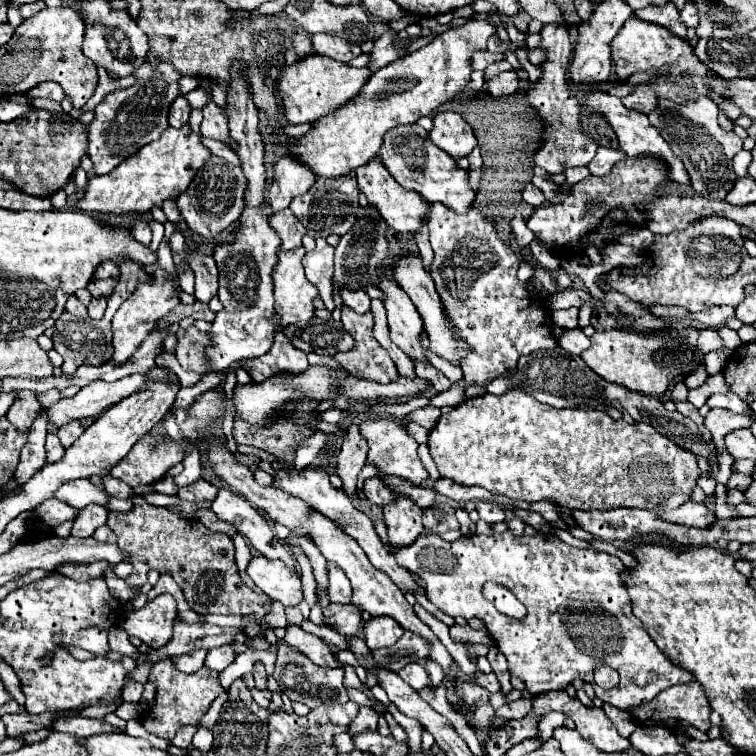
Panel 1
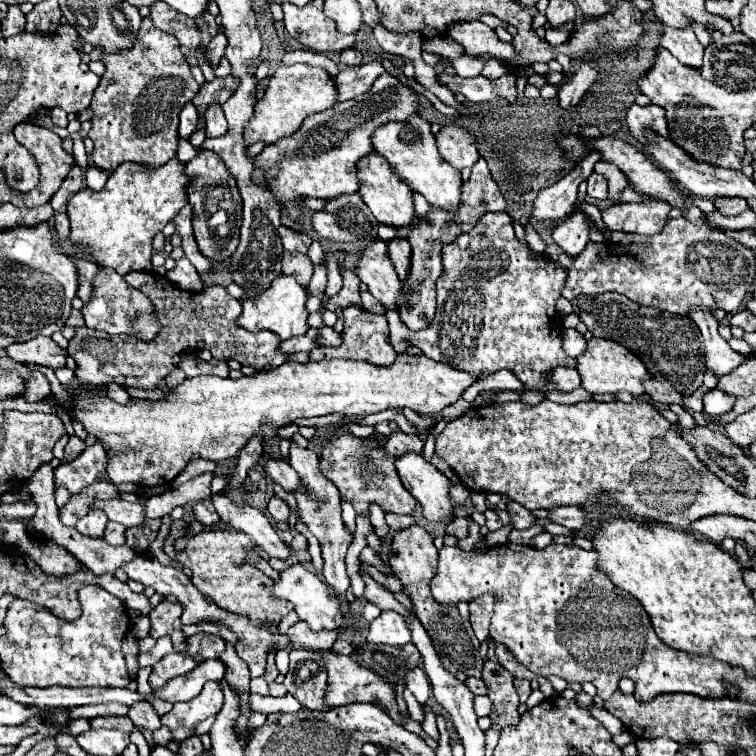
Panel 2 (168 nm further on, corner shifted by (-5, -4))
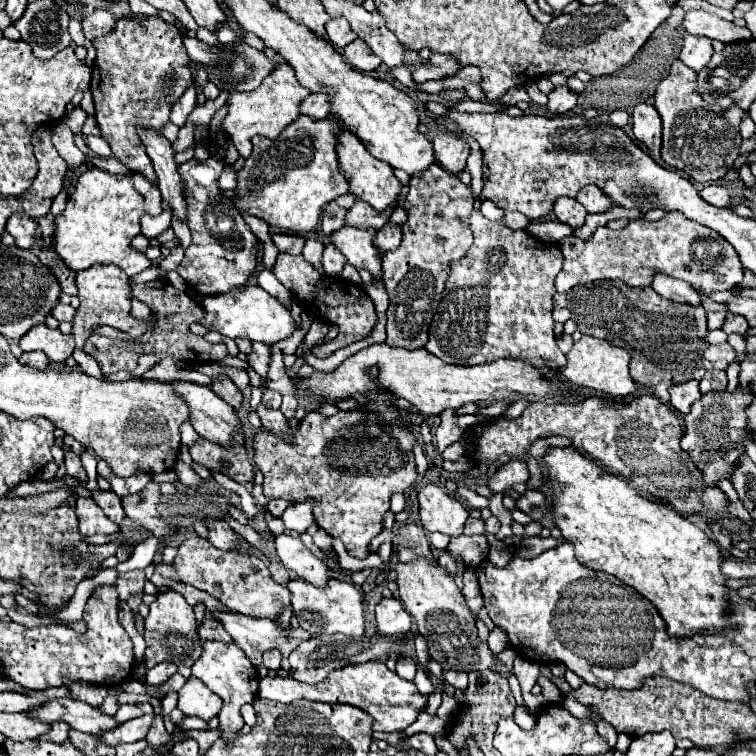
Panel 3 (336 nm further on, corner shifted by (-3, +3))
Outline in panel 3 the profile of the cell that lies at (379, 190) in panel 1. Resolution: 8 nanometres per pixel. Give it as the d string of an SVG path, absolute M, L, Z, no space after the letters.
M342 133L342 135L338 137L338 147L336 147L336 149L338 149L340 169L344 171L344 177L346 177L348 183L350 183L350 193L352 193L352 195L356 195L358 199L362 199L362 201L366 201L368 205L376 207L376 211L384 211L384 209L388 209L392 203L398 201L398 197L400 197L400 193L402 193L402 185L400 185L400 181L396 179L394 169L392 169L388 163L376 159L376 157L364 147L364 143L362 143L356 135L352 135L352 133Z

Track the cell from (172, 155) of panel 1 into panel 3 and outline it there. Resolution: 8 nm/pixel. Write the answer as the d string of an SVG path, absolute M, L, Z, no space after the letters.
M96 167L88 169L78 177L64 215L56 217L54 249L74 271L88 269L94 263L114 263L128 277L134 277L152 265L144 253L130 245L132 239L140 235L140 217L146 213L160 215L162 209L158 185L150 183L144 175L110 175Z

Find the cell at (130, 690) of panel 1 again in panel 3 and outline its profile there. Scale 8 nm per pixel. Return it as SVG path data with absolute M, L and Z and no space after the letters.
M154 713L154 721L152 721L152 727L150 727L148 735L146 735L146 739L148 739L150 747L158 747L158 745L164 745L166 741L170 741L170 737L172 737L172 735L168 735L168 733L166 733L166 729L164 729L164 723L162 723L162 717L160 717L158 713Z

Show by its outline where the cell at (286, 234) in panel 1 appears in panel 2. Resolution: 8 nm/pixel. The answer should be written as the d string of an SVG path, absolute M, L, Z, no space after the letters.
M280 226L278 228L278 234L280 234L280 240L282 240L284 250L288 250L288 252L302 252L302 254L308 252L308 246L310 246L312 240L306 234L294 232L294 230L286 228L286 226Z

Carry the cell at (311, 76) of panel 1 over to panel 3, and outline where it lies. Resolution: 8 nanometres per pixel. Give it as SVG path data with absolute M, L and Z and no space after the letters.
M288 63L278 65L266 79L264 83L248 93L230 93L228 99L228 113L222 121L222 129L226 131L226 137L232 139L236 145L238 153L242 157L250 155L250 139L254 135L262 135L268 139L278 139L280 133L294 123L300 117L300 103L308 97L308 89L302 87Z

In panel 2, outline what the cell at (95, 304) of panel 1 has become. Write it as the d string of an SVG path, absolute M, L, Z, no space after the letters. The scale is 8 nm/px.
M98 268L92 286L92 298L82 308L84 322L88 328L104 330L108 334L138 336L142 340L154 340L158 336L162 324L158 322L152 302L142 292L126 286L126 280L120 274L116 274L112 268Z

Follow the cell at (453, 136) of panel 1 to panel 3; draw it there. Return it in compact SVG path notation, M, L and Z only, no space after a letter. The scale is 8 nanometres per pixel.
M442 133L432 141L432 145L436 151L436 161L444 171L458 175L466 167L466 159L470 155L470 145L464 139L460 139L458 135Z

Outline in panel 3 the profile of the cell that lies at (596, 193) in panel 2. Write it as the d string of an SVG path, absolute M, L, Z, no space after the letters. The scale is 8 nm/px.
M586 185L576 195L576 201L582 203L588 213L600 213L600 211L608 211L608 207L612 207L612 199L596 185Z

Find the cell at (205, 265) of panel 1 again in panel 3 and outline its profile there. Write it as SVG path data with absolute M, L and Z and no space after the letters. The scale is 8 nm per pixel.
M140 131L140 139L144 139L154 171L158 175L158 189L162 193L162 201L172 209L172 215L176 219L186 221L184 183L178 175L178 163L174 161L174 149L170 141L162 135L156 135L156 131Z

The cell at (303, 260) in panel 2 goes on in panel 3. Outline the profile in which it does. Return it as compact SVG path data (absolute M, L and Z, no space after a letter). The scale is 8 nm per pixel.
M278 253L278 259L276 259L272 271L274 271L276 279L286 289L296 293L298 301L302 303L302 307L308 313L312 313L316 317L324 317L328 323L336 323L338 325L340 333L338 333L336 339L332 339L328 343L322 343L322 345L316 345L312 349L312 353L316 357L328 357L336 349L342 349L346 345L352 345L354 341L362 341L362 339L372 335L372 331L376 327L376 321L378 321L378 315L376 315L376 309L374 309L374 303L370 301L370 297L366 295L366 291L362 287L346 283L346 281L340 281L340 279L334 279L334 277L318 275L314 271L314 267L302 255Z

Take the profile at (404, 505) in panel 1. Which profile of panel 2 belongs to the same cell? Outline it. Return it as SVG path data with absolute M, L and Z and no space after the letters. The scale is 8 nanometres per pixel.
M416 524L398 532L392 542L388 564L392 566L392 574L402 582L402 592L412 600L414 614L430 634L434 648L442 658L442 666L446 666L446 670L450 670L452 674L464 672L466 676L480 678L484 660L478 654L478 638L474 636L470 622L460 618L456 606L442 606L432 598L430 580L434 578L436 564L438 564L438 548L434 546L432 536L422 526Z

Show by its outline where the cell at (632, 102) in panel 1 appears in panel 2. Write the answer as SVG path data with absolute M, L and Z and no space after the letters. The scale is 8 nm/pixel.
M632 104L626 112L626 124L632 132L632 136L642 144L648 146L646 142L646 130L652 130L654 134L662 134L664 138L668 136L668 122L664 118L666 110L660 106L638 106Z

